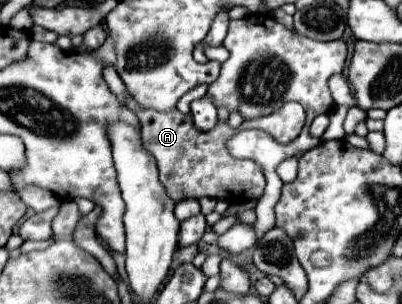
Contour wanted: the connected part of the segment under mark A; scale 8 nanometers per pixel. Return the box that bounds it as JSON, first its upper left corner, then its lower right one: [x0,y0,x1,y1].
[136,109,266,201]

